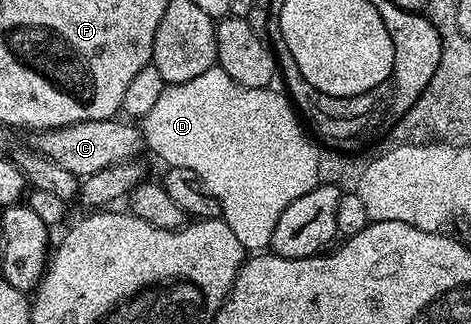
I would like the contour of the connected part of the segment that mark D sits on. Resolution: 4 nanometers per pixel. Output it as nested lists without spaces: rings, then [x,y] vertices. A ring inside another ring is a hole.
[[[215,64],[212,68],[208,68],[208,72],[204,72],[204,76],[196,76],[196,80],[167,85],[166,89],[160,92],[160,100],[156,100],[153,108],[140,119],[140,129],[145,149],[147,151],[151,150],[154,154],[159,154],[166,161],[165,165],[167,167],[188,168],[192,172],[196,172],[196,176],[200,176],[206,191],[212,196],[216,196],[216,200],[220,204],[222,221],[228,224],[228,228],[232,228],[232,232],[236,232],[236,240],[240,240],[240,244],[245,250],[248,252],[262,252],[269,247],[272,232],[276,228],[276,220],[280,220],[284,208],[288,208],[288,204],[292,204],[292,200],[300,200],[300,196],[304,196],[304,192],[312,192],[312,188],[319,185],[320,182],[318,179],[320,150],[310,143],[309,136],[302,131],[302,126],[298,121],[300,121],[300,115],[285,93],[279,92],[277,94],[274,88],[257,90],[256,88],[241,86],[236,80],[232,80],[232,76],[228,76],[228,72],[224,72],[221,66]],[[249,110],[251,110],[250,119],[247,120],[246,127],[242,130],[242,117]]]

